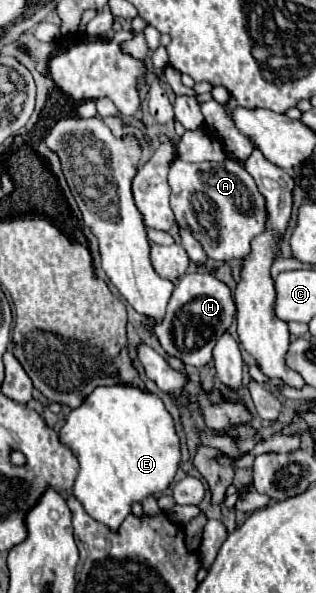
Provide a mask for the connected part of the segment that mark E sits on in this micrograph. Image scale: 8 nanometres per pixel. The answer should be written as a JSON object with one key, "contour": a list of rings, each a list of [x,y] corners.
{"contour":[[[124,385],[94,389],[94,393],[68,415],[60,429],[60,441],[72,449],[80,463],[72,489],[74,497],[92,519],[110,531],[118,531],[122,521],[132,513],[134,503],[164,493],[174,481],[182,459],[174,419],[160,397]]]}

